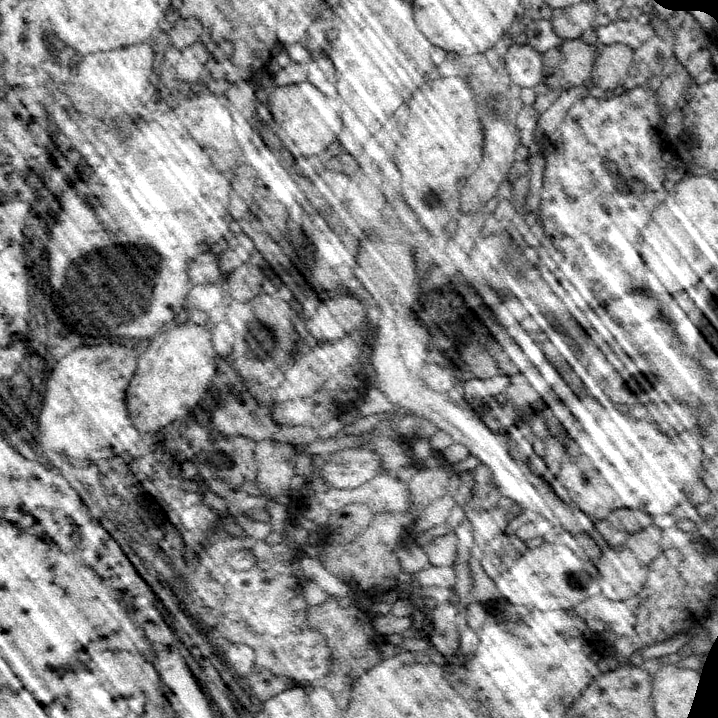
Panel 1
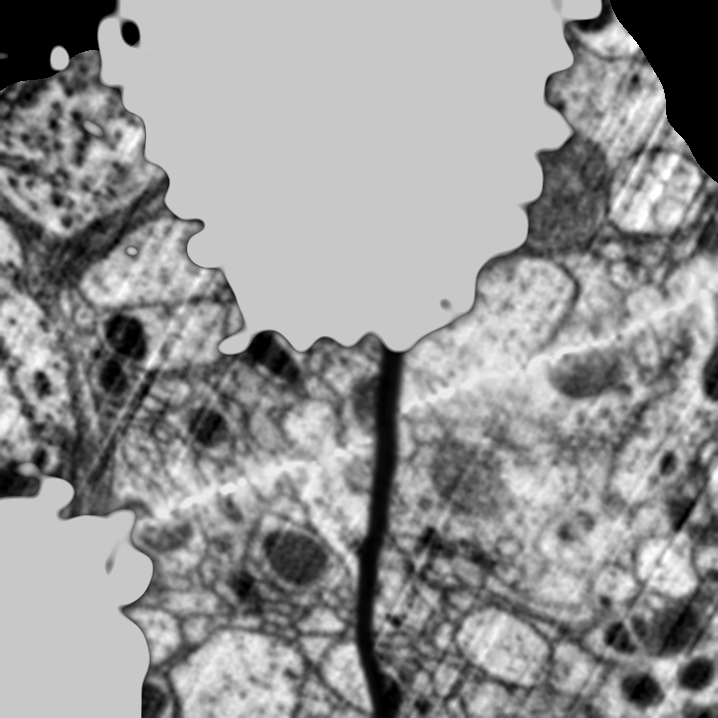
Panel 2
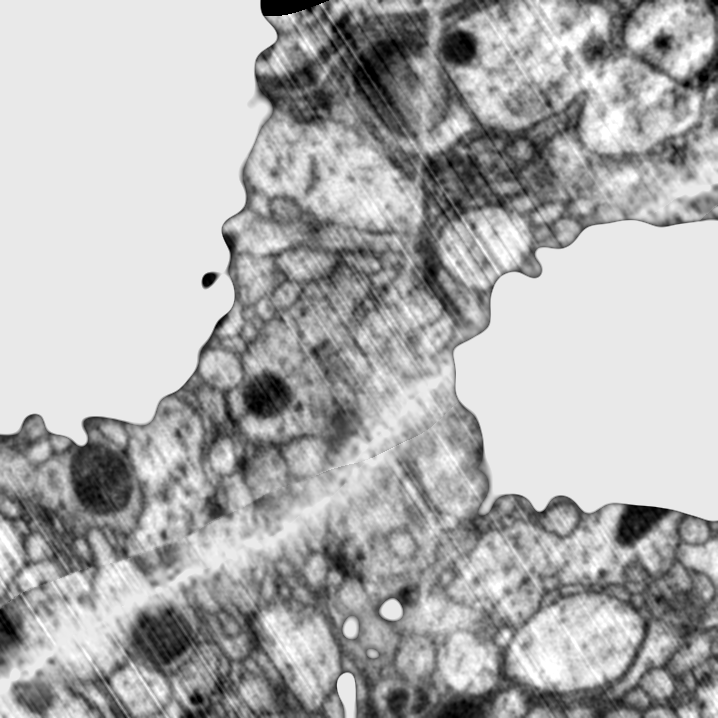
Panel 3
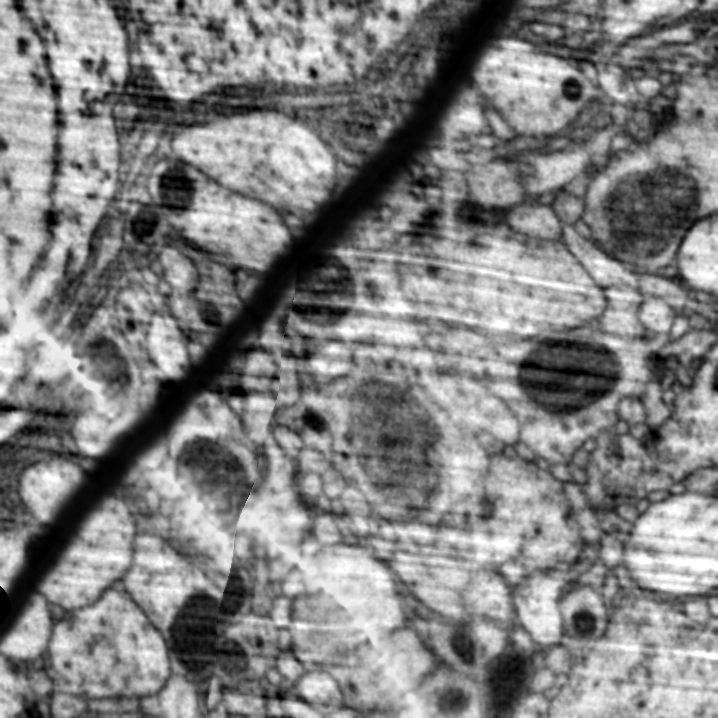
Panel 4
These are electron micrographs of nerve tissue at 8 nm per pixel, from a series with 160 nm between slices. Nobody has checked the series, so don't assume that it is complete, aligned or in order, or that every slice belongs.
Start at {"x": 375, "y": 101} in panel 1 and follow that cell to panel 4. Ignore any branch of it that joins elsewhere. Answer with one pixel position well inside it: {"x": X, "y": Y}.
{"x": 708, "y": 159}

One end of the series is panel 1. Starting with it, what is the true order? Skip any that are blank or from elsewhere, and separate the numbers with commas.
1, 3, 2, 4

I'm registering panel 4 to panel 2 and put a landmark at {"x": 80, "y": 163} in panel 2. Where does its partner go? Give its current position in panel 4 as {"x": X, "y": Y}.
{"x": 226, "y": 24}

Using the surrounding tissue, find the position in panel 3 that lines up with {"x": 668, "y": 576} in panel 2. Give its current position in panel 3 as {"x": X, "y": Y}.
{"x": 468, "y": 680}

